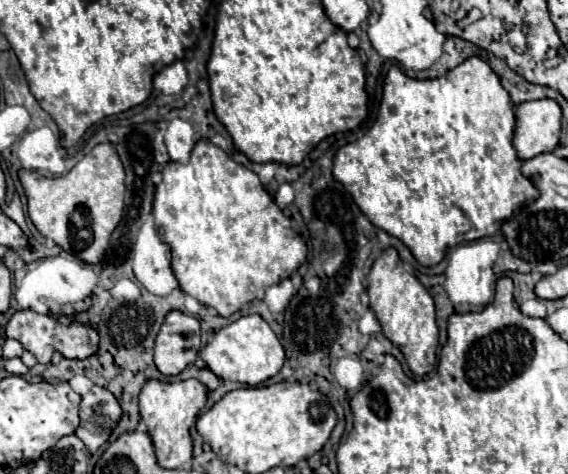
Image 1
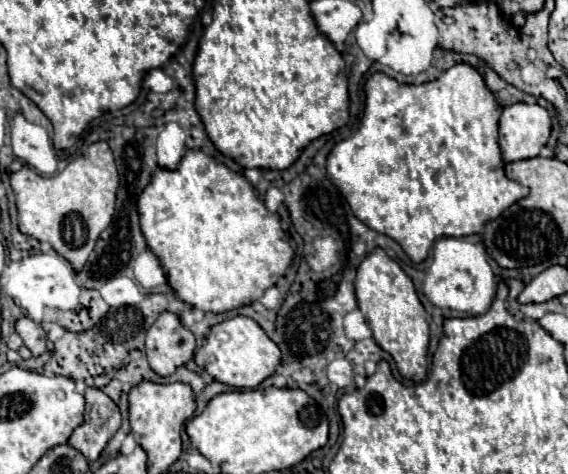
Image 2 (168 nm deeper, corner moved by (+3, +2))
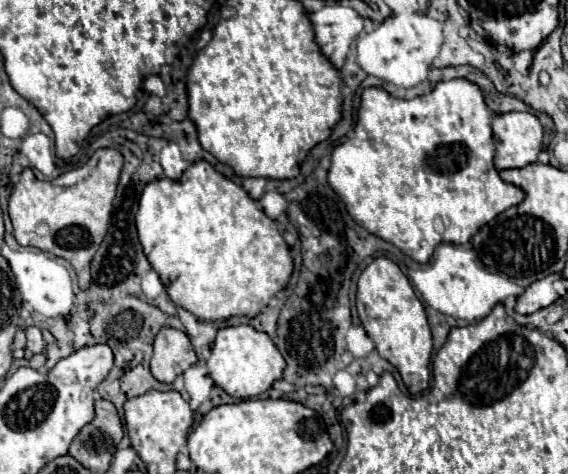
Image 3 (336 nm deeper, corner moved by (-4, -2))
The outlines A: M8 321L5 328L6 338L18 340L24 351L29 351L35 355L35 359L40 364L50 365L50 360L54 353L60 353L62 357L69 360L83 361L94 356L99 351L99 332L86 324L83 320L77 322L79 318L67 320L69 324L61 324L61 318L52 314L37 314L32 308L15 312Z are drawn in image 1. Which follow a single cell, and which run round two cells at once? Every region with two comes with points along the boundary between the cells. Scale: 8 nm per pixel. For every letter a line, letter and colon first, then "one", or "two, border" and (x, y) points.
A: one

